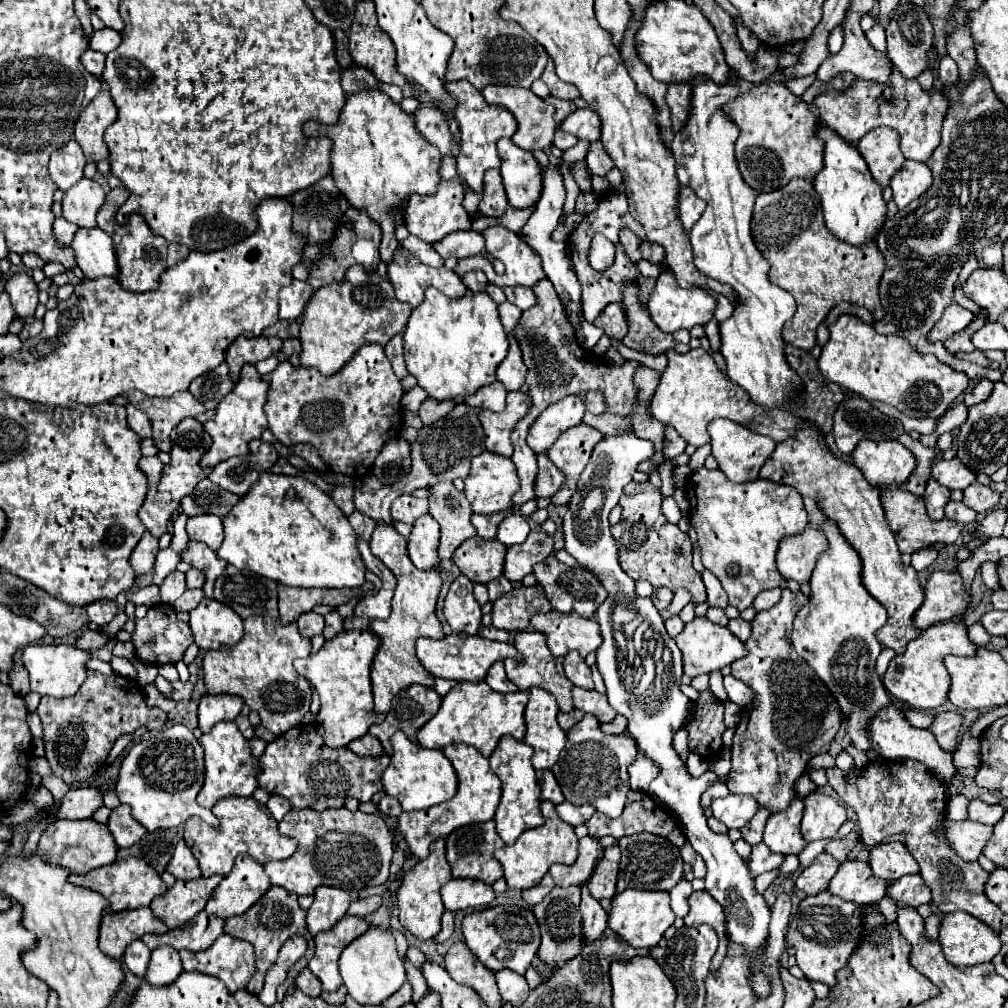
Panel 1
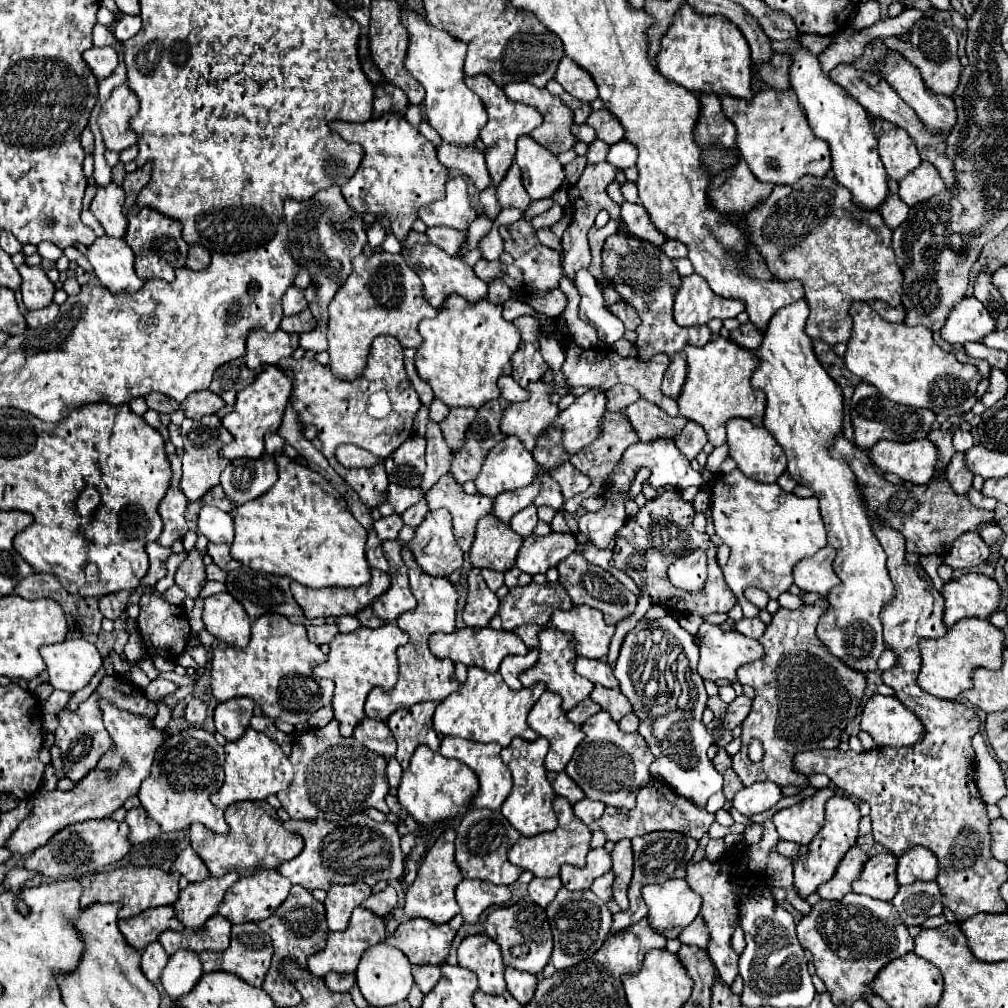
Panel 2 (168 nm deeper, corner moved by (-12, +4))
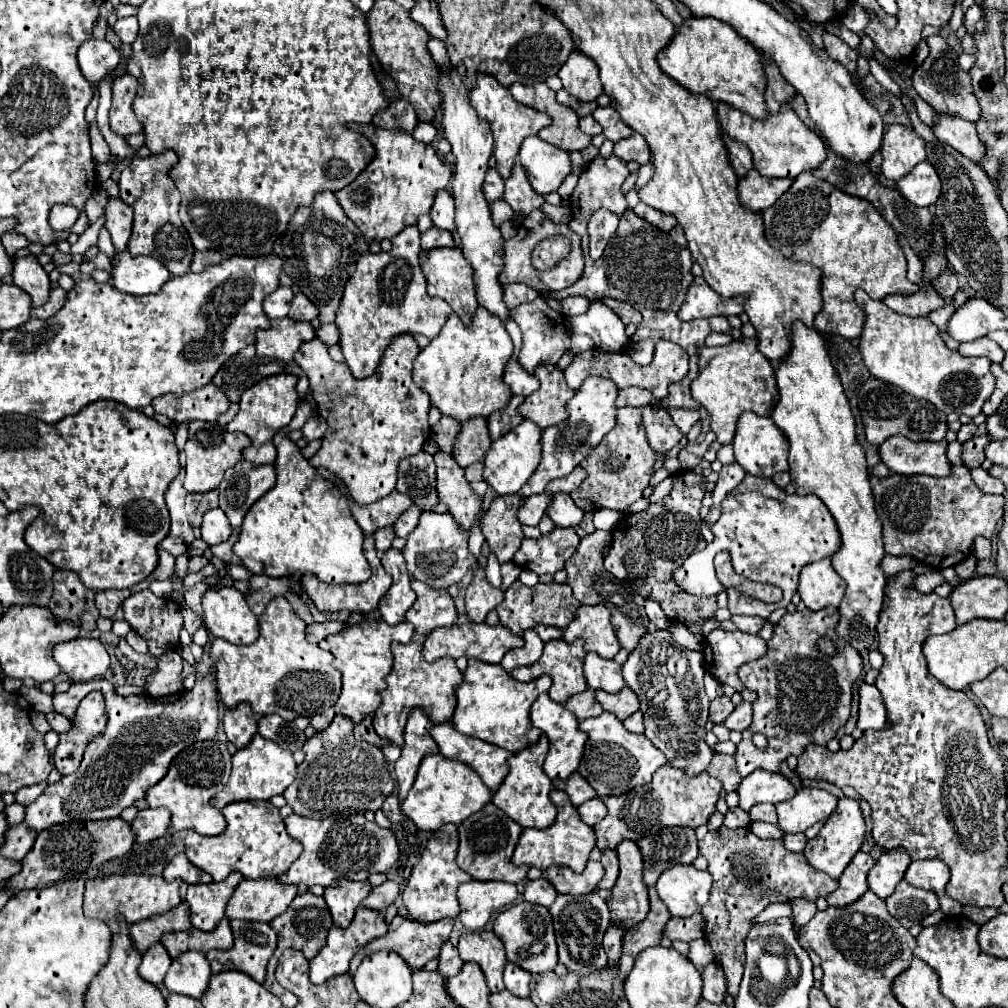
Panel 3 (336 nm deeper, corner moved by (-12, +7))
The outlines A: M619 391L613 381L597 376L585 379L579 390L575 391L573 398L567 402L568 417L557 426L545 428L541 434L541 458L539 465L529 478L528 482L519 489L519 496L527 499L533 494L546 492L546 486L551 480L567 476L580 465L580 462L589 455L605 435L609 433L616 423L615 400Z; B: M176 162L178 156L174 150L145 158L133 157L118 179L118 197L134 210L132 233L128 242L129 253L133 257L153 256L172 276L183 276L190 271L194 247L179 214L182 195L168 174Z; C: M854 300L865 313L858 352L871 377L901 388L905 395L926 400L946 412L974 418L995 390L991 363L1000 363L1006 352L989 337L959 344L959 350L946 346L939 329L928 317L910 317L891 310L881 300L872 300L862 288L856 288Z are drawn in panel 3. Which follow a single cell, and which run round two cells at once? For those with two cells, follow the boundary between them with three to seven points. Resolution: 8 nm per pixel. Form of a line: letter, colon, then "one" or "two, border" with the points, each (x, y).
A: one
B: one
C: two, border (958, 350), (964, 356), (985, 356), (992, 362)

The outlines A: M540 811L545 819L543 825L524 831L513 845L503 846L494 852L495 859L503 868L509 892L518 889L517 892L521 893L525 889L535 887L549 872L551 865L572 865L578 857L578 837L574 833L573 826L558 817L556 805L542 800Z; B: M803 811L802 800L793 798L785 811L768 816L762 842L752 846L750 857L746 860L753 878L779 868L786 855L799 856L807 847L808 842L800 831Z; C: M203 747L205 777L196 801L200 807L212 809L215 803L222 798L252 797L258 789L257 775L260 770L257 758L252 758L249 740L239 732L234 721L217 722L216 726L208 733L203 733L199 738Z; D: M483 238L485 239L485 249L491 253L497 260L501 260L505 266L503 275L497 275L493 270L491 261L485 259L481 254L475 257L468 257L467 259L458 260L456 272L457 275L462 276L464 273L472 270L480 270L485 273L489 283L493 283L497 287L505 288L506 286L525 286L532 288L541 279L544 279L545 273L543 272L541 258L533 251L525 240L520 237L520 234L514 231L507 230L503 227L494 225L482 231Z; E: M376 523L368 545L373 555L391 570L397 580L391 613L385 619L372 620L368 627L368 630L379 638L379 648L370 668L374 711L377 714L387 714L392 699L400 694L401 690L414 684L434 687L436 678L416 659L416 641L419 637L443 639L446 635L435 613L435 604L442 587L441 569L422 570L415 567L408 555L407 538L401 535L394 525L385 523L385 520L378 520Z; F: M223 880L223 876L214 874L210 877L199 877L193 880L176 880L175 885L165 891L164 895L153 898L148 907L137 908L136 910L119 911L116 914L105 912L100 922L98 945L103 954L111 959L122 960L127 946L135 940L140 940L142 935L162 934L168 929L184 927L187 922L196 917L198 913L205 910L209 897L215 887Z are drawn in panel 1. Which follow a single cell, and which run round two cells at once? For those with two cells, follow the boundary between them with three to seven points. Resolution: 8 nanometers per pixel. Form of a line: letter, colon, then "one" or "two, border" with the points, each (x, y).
A: one
B: two, border (762, 842), (774, 852), (780, 852), (784, 856)
C: one
D: one
E: one
F: two, border (149, 906), (150, 910), (168, 928)

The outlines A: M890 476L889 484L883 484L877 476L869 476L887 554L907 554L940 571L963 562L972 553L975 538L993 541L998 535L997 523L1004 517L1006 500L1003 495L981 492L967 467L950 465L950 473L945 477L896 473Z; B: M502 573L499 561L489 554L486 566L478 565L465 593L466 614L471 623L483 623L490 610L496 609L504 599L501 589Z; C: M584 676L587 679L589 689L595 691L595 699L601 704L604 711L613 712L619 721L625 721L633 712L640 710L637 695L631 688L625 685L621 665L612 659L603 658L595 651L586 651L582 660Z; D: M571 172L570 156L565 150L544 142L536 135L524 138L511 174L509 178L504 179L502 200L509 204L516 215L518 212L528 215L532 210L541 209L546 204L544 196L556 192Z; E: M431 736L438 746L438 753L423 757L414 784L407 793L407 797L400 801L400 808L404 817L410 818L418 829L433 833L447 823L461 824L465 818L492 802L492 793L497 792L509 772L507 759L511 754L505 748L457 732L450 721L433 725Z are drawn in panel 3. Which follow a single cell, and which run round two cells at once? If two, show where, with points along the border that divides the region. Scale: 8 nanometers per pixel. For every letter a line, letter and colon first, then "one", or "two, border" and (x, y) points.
A: one
B: two, border (484, 568), (485, 578), (499, 589)
C: two, border (625, 686), (616, 692), (602, 689), (595, 691)
D: two, border (517, 159), (531, 187), (543, 196)
E: two, border (438, 753), (440, 752), (446, 757), (457, 758), (466, 763), (492, 792)

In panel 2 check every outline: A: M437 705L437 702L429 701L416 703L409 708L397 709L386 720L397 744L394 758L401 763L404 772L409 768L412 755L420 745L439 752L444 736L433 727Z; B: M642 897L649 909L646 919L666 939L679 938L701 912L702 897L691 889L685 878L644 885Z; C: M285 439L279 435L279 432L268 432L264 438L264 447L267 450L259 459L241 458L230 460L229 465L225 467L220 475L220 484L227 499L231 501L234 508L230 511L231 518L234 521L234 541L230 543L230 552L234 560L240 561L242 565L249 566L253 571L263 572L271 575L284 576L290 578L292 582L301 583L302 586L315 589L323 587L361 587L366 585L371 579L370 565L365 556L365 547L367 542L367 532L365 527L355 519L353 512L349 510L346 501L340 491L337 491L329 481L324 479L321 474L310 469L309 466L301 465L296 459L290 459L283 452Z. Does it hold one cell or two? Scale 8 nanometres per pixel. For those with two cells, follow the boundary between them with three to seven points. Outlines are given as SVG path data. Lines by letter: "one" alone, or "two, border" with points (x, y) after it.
A: one
B: one
C: two, border (282, 452), (275, 455), (277, 479), (272, 487), (259, 496), (234, 508)

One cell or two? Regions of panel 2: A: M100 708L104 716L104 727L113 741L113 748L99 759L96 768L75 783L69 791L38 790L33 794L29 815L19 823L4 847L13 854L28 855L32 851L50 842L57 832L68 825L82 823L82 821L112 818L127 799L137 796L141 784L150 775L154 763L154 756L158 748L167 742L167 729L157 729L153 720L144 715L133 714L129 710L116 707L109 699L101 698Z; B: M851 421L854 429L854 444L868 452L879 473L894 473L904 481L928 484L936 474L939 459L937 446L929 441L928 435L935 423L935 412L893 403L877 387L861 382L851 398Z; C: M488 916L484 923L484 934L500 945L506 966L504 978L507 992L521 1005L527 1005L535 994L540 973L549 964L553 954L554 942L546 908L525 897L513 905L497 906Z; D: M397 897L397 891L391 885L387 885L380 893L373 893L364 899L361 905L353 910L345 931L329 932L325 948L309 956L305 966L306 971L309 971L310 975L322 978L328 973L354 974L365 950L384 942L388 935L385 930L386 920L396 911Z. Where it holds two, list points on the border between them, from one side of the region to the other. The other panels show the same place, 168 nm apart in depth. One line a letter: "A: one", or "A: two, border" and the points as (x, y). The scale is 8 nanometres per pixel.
A: one
B: two, border (927, 438), (908, 440), (906, 442), (881, 439), (867, 451)
C: two, border (506, 966), (525, 970), (538, 977)
D: two, border (359, 906), (373, 913), (386, 918)

